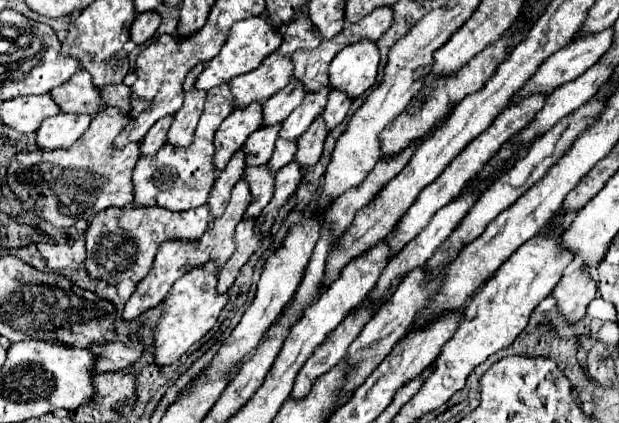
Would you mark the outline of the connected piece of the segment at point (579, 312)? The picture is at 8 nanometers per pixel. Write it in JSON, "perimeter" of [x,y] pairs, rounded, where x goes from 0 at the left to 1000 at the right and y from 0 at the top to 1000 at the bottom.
{"perimeter":[[[929,634],[922,648],[913,648],[893,686],[900,723],[916,747],[916,757],[932,761],[945,747],[948,719],[964,695],[964,667],[955,657],[948,634]]]}

